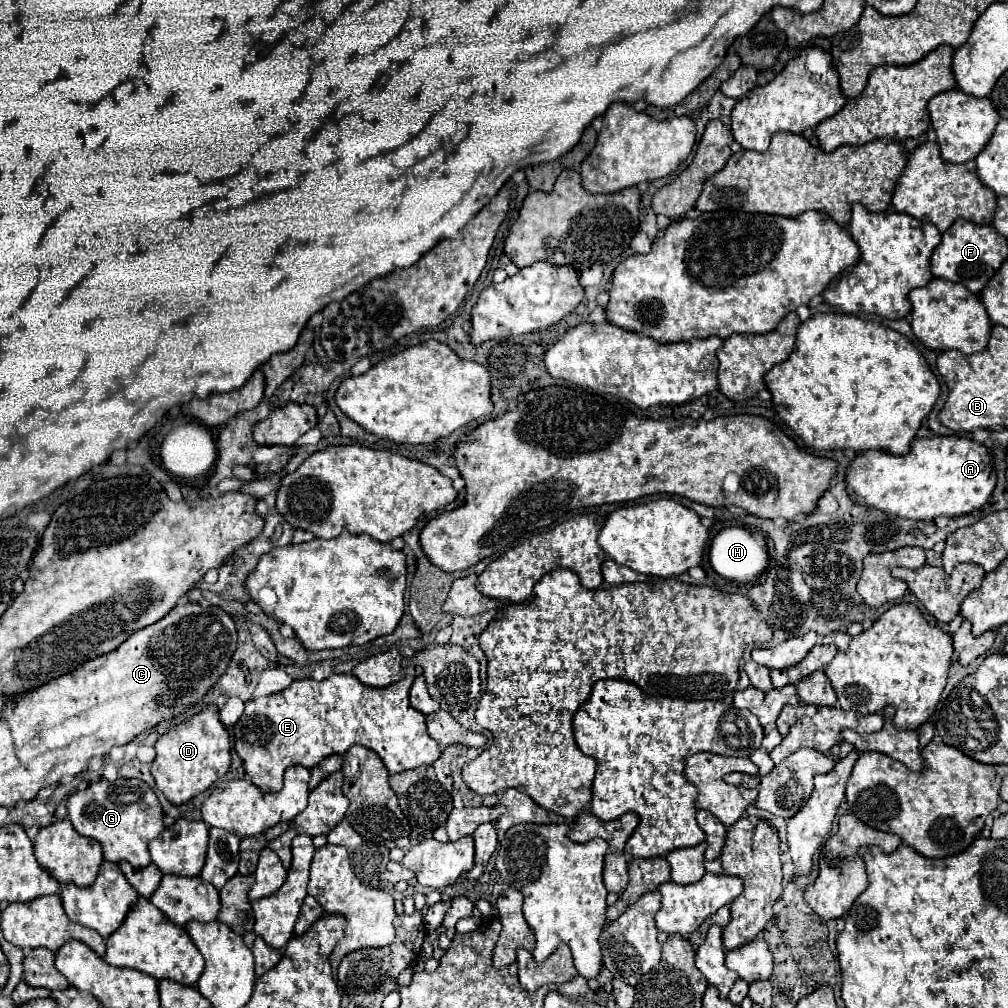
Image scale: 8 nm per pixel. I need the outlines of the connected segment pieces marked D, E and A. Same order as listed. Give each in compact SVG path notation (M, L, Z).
M214 703L206 705L188 721L174 725L156 741L154 749L156 759L152 763L152 777L156 781L156 787L174 805L182 805L198 793L206 791L230 769L230 735L220 723L218 707Z
M332 675L324 681L314 679L300 679L294 681L288 689L268 695L268 697L254 697L246 701L246 709L238 723L234 725L234 749L244 763L250 781L268 793L276 793L282 789L282 775L290 765L302 765L312 769L328 755L342 755L352 745L364 745L380 755L386 769L394 773L402 773L406 769L414 769L420 765L430 765L440 757L440 745L428 737L426 733L426 717L416 711L408 701L408 691L412 687L414 677L404 677L398 683L392 683L382 689L368 687L360 683L354 675Z
M948 435L914 439L908 455L866 451L856 455L846 473L848 495L860 505L898 517L932 521L940 515L958 517L980 509L996 487L992 453L972 439Z

